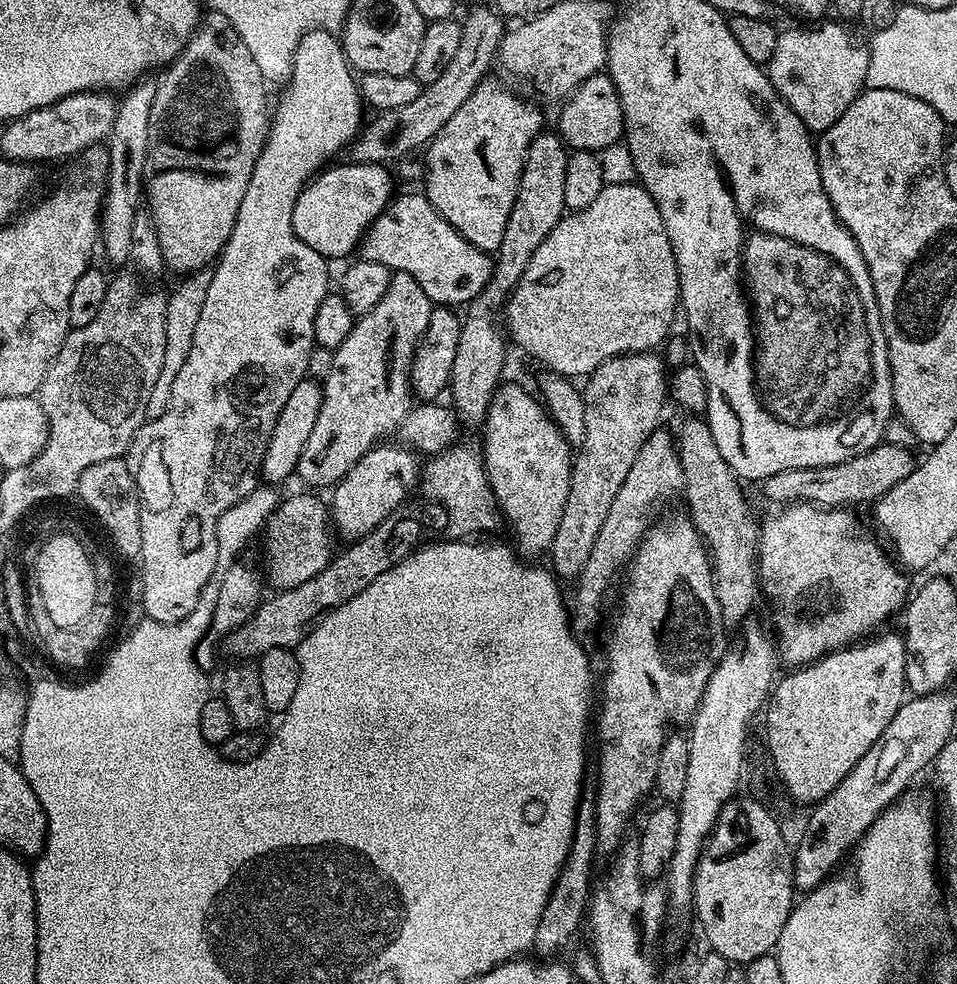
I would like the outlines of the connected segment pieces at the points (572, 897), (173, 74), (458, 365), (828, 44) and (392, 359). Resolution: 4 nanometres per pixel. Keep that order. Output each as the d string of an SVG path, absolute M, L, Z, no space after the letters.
M584 794L580 797L580 805L576 811L576 825L568 857L558 874L546 910L542 912L542 922L538 922L538 934L534 941L534 952L537 952L535 953L537 957L559 957L556 955L571 942L572 935L585 923L590 903L588 879L592 876L592 856L596 855L596 797L592 794Z
M209 11L201 19L196 31L192 33L188 43L180 51L180 55L163 69L162 75L164 77L159 77L158 80L157 96L154 98L152 107L150 107L149 153L154 154L154 162L156 158L157 166L164 169L161 172L154 173L153 176L151 173L147 177L146 208L151 213L153 225L156 227L165 265L169 269L172 267L176 272L191 274L199 271L200 268L209 267L219 257L234 230L238 206L242 206L242 197L246 195L246 186L250 186L252 171L258 162L260 152L264 149L264 142L268 138L270 100L268 104L268 92L264 89L266 81L262 70L258 70L258 62L254 62L254 58L250 58L250 50L246 50L246 42L242 42L242 38L234 30L234 26L230 26L230 18L226 18L226 14Z
M541 134L528 147L528 156L524 159L514 210L510 210L510 222L506 222L506 234L502 234L502 246L494 256L492 277L487 286L468 303L465 311L468 313L463 313L460 322L458 354L454 357L450 393L452 392L453 400L451 403L461 417L483 417L492 401L492 395L501 383L506 336L502 331L498 313L507 304L512 289L518 286L526 266L530 266L530 260L534 258L534 250L542 246L550 230L554 230L554 226L558 226L560 217L565 215L563 194L569 155L569 149L556 134L552 136Z
M821 23L819 26L788 28L785 32L781 31L773 57L766 65L768 80L774 86L774 90L786 101L790 110L794 110L794 114L798 114L798 118L802 118L802 122L813 134L823 134L827 128L834 126L834 122L838 122L838 118L842 118L842 114L846 114L846 110L850 110L850 106L860 97L868 83L869 49L865 45L863 48L844 29L847 27L843 23L835 23Z
M408 272L395 273L382 302L378 302L378 306L374 306L374 310L365 316L359 317L353 323L350 334L346 334L346 342L335 348L330 374L322 382L322 410L296 467L298 476L306 483L313 484L308 486L331 489L369 450L403 425L414 407L412 359L416 357L416 348L424 339L424 331L432 325L433 307L426 290L422 290L422 286L418 286Z

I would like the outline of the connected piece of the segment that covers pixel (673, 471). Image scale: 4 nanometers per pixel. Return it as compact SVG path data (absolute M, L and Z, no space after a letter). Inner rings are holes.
M661 426L651 432L650 438L642 444L638 457L634 458L634 463L630 468L629 474L626 474L626 481L619 487L618 494L614 496L614 502L610 504L609 513L606 514L606 521L603 522L599 530L598 538L595 539L594 546L591 548L590 556L586 560L586 566L577 576L576 600L572 605L572 615L570 618L570 627L572 636L579 640L581 644L588 646L594 636L593 631L597 628L602 616L603 600L608 592L618 571L620 573L629 563L632 556L635 555L637 545L643 539L644 533L650 526L648 521L648 512L654 499L670 498L681 495L685 489L685 474L681 468L681 460L677 450L677 441L675 435L666 430L667 427Z

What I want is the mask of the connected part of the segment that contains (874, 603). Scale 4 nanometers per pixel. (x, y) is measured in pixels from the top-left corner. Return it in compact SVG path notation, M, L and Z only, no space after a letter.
M792 502L777 512L780 513L759 529L758 584L772 603L772 620L776 623L774 643L781 665L805 666L839 648L849 647L875 633L883 620L890 619L896 611L897 615L909 603L910 588L908 592L908 580L901 565L860 529L847 507L821 508Z

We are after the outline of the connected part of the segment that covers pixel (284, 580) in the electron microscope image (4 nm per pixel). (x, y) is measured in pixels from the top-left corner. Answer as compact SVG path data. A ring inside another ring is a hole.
M300 492L289 500L288 497L281 499L263 529L264 556L268 559L267 583L272 583L273 589L302 586L302 582L310 582L314 574L326 570L326 566L332 561L334 532L330 527L329 505L325 501L323 504L318 497L311 496L316 494L308 492Z

